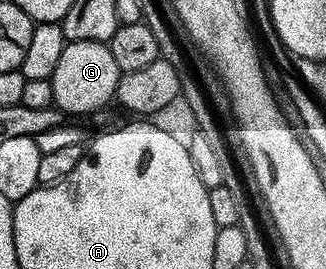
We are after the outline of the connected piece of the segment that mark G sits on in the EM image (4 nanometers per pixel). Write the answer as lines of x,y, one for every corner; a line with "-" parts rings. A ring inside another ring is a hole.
86,41
66,44
63,59
59,59
57,70
51,78
53,97
57,100
56,108
69,117
93,113
96,109
103,108
109,100
112,102
116,98
122,76
108,44

